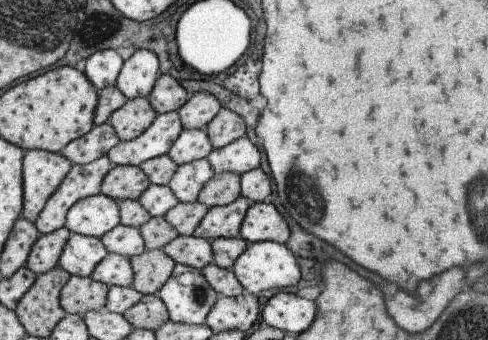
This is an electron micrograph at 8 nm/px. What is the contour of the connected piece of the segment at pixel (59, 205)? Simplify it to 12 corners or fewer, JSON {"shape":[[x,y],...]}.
{"shape":[[105,156],[73,164],[33,223],[62,228],[73,204],[100,193]]}

